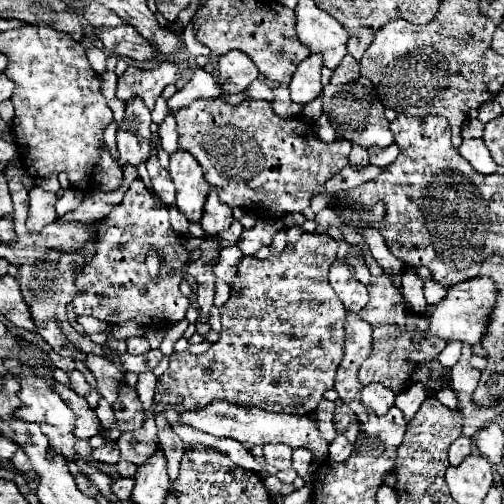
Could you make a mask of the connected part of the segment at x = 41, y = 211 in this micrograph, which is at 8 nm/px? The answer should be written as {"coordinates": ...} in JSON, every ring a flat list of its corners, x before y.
{"coordinates":[[40,187,30,189,30,211,28,211,28,221,26,221,26,227,30,231,40,231,44,225,56,219,56,211,54,211,56,199,58,199,56,193,42,191]]}

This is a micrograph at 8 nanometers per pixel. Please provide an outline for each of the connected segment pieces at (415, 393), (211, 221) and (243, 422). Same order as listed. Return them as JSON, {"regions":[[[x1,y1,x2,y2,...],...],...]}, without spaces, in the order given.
{"regions":[[[416,383,412,387,408,387,406,391,396,395,396,407,404,413,404,419,410,421,412,415,418,411,418,407,422,405,422,401,426,399,426,391,422,383]],[[210,189,206,205,204,205,204,217,200,221,202,229,206,235,218,235,220,231,228,229,232,225,234,217,232,217,232,207,222,203,218,199,218,193,214,189]],[[210,403,200,411,180,411,180,421,198,431,210,433,214,437,232,437,240,441,246,449,264,443,284,443,290,447,308,447,312,449,316,459,322,459,328,453,328,441,324,441,316,427,314,415,288,415,288,413,272,413,258,407,238,407,236,403]]]}

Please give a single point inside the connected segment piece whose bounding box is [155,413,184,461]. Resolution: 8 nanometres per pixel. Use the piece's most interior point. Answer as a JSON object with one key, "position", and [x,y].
{"position":[172,446]}

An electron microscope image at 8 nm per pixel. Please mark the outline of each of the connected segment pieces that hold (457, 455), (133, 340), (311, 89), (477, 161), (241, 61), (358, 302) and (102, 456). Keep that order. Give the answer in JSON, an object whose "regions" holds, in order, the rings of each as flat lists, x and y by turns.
{"regions":[[[460,435,448,449,448,459,452,465,458,465,466,455,472,453,472,439,466,435]],[[130,337,130,339,126,339,126,343,128,343,128,353,130,355,142,355,150,349,150,345,144,337]],[[310,55,308,59,304,59,294,75,292,81,288,83,290,95,294,103,308,103,312,99,316,99,322,93,322,83,320,83,320,69,322,69,322,55]],[[466,139,466,141,462,141,462,145,458,147,458,153,466,161,470,161,470,165,482,175,496,173,496,169,498,169,494,159,490,159,490,151,488,151,488,147,484,145,482,139]],[[230,51,218,59,218,83,226,93,244,91,258,77,254,63,240,51]],[[336,259,328,273,330,285,334,287,338,299,344,303,348,311,360,311,368,303,368,291,366,285,356,281,354,269,348,265,346,259]],[[115,442,104,445,100,449,94,449,92,459,94,461,106,461,106,463,118,463,121,458,119,448]]]}

